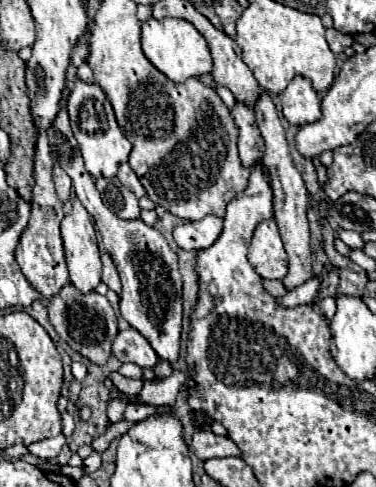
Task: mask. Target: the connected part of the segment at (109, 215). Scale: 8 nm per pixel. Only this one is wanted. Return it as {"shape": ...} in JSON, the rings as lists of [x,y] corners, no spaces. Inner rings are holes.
{"shape":[[[91,24],[87,26],[87,32],[77,40],[73,52],[71,52],[71,64],[67,68],[67,86],[63,90],[61,98],[61,110],[51,122],[51,128],[47,128],[47,138],[51,144],[51,156],[59,166],[69,174],[73,180],[73,190],[81,204],[87,208],[87,212],[95,218],[95,224],[103,236],[103,246],[109,252],[113,264],[117,266],[117,272],[121,276],[123,294],[121,294],[121,316],[139,330],[149,344],[153,346],[155,354],[161,360],[167,360],[171,364],[179,358],[179,338],[181,338],[181,318],[183,318],[183,306],[181,306],[181,272],[177,266],[175,252],[167,246],[161,232],[153,226],[147,226],[141,218],[137,220],[121,220],[117,218],[101,200],[93,176],[85,170],[79,144],[71,132],[69,116],[67,116],[67,96],[71,92],[71,84],[75,84],[77,68],[87,62],[89,56],[89,32]]]}

